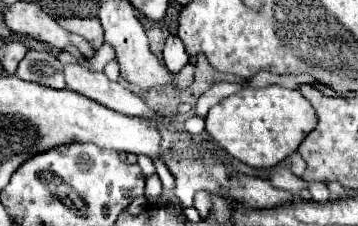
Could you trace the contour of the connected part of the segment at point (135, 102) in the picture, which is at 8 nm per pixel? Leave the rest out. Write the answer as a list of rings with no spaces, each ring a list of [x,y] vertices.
[[[66,63],[64,65],[64,79],[66,87],[106,105],[124,115],[140,115],[150,117],[154,111],[130,89],[122,87],[116,81],[110,81],[104,73],[92,71],[80,63]]]

